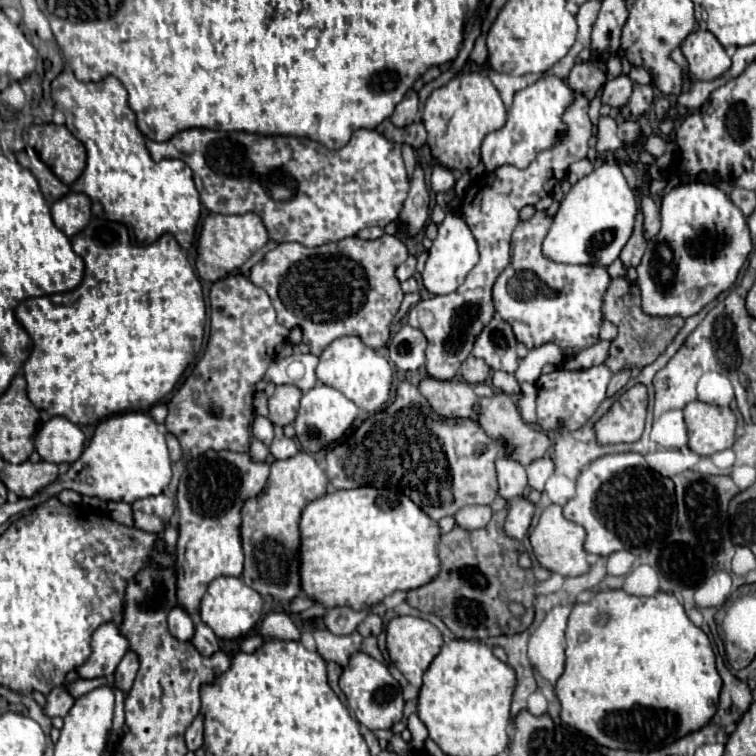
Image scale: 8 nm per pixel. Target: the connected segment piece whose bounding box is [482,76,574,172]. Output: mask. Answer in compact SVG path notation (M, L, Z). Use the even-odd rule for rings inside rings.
M542 76L534 84L528 84L524 90L516 92L504 128L490 132L482 142L482 162L486 170L494 172L506 164L524 170L534 162L538 152L550 150L554 144L562 142L562 136L568 130L562 114L572 104L574 90L558 76Z

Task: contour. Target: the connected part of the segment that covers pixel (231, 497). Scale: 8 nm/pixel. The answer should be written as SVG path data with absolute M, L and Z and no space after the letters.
M206 452L190 462L186 462L186 472L180 478L176 506L180 514L178 528L178 544L176 544L176 562L178 562L178 602L186 612L196 612L200 606L200 598L206 592L206 586L218 578L218 574L238 574L242 576L244 568L244 550L240 536L242 522L242 506L246 500L260 494L270 474L268 462L256 462L250 454L236 452Z

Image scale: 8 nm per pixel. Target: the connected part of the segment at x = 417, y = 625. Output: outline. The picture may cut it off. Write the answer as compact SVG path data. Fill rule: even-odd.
M396 616L386 624L386 650L390 660L396 664L396 668L406 676L406 680L420 688L422 686L422 676L426 672L426 668L430 666L430 662L436 658L436 654L440 652L444 640L440 630L422 618L414 618L414 616Z

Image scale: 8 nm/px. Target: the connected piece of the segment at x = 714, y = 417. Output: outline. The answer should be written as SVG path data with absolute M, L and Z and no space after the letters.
M694 400L684 408L684 420L688 426L688 448L698 456L712 456L732 448L736 440L736 416L730 408Z

